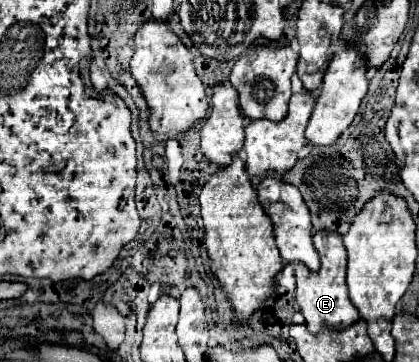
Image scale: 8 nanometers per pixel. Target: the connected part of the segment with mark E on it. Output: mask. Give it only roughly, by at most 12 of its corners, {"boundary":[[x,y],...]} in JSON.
{"boundary":[[314,234],[320,270],[296,264],[296,302],[310,332],[360,314],[348,298],[346,248]]}

